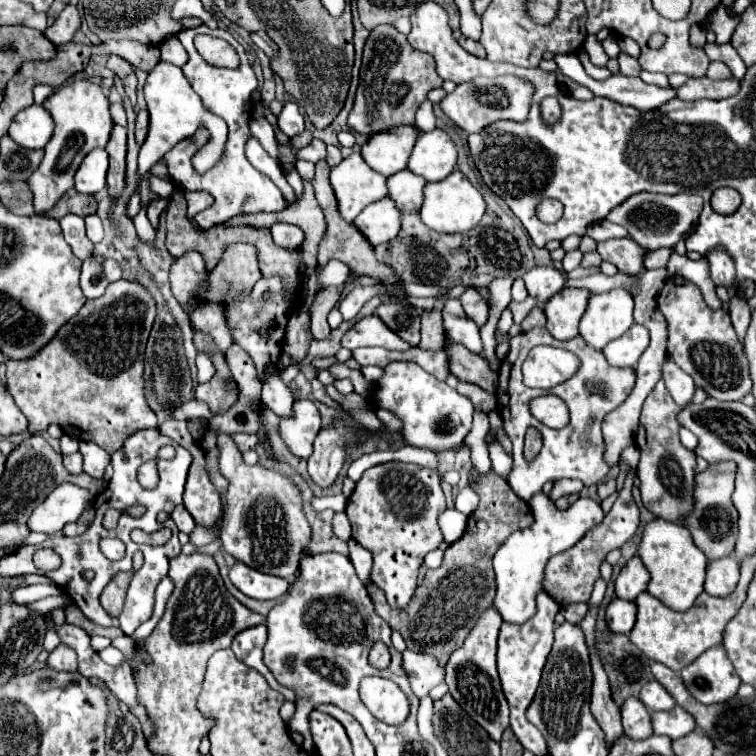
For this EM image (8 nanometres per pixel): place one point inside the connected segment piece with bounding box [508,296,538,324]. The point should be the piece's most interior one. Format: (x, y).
(520, 310)

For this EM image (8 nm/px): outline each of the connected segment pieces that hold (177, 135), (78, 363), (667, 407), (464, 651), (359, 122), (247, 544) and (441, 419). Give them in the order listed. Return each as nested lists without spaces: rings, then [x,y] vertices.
[[[166,62],[156,64],[154,70],[148,74],[148,80],[144,84],[144,94],[146,94],[148,112],[150,112],[150,130],[148,130],[146,142],[140,146],[140,156],[138,156],[140,172],[148,172],[172,146],[176,146],[184,138],[194,136],[194,132],[202,126],[210,132],[210,142],[192,158],[194,168],[198,172],[206,172],[220,160],[224,152],[226,136],[228,136],[228,127],[223,119],[204,108],[200,96],[192,90],[190,82],[186,80],[184,72],[178,66],[172,66]]]
[[[118,280],[108,286],[104,296],[88,300],[76,318],[66,322],[56,340],[52,340],[36,358],[24,362],[6,362],[6,382],[16,406],[30,422],[28,432],[44,432],[52,422],[60,424],[74,440],[92,440],[110,454],[122,450],[124,440],[138,430],[156,428],[158,418],[144,398],[144,348],[156,316],[152,294],[138,282]]]
[[[660,380],[658,386],[648,394],[640,414],[640,426],[636,432],[636,446],[642,454],[636,474],[640,478],[640,492],[644,506],[658,518],[682,524],[682,516],[690,514],[692,510],[692,486],[694,486],[694,466],[696,454],[682,446],[678,438],[678,414],[684,406],[672,402],[664,382]]]
[[[486,610],[480,616],[480,622],[472,628],[464,644],[450,656],[446,664],[446,684],[452,698],[464,708],[464,712],[478,722],[492,740],[500,742],[502,732],[508,728],[508,702],[502,694],[500,678],[496,672],[496,638],[500,630],[500,616],[496,610]]]
[[[378,26],[370,32],[364,44],[360,84],[354,98],[354,108],[348,114],[348,128],[352,132],[372,136],[390,130],[398,124],[414,122],[418,106],[426,100],[432,88],[440,88],[442,78],[436,74],[436,62],[430,54],[414,50],[406,36],[394,26]]]
[[[216,432],[216,448],[220,452],[218,472],[228,480],[226,510],[220,530],[224,550],[258,572],[292,580],[300,566],[304,546],[312,538],[298,486],[276,468],[248,466],[230,434]]]
[[[392,362],[384,368],[384,376],[374,390],[374,404],[400,416],[404,422],[402,436],[410,446],[428,448],[432,452],[444,452],[454,444],[460,444],[472,428],[470,398],[458,394],[446,382],[434,378],[412,362]]]

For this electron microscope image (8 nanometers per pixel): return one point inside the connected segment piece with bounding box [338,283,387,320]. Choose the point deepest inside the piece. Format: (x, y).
(350, 305)

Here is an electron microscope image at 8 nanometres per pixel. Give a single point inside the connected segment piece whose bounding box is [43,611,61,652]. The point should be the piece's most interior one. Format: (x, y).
(51, 640)

